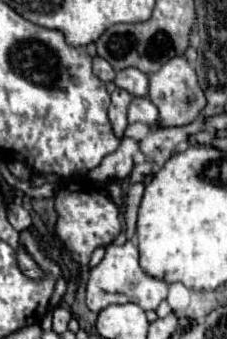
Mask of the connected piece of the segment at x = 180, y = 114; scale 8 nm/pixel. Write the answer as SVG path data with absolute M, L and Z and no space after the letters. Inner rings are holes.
M185 56L171 58L159 72L149 76L149 98L159 108L161 126L183 126L193 122L205 106L205 94L197 84L197 74Z

